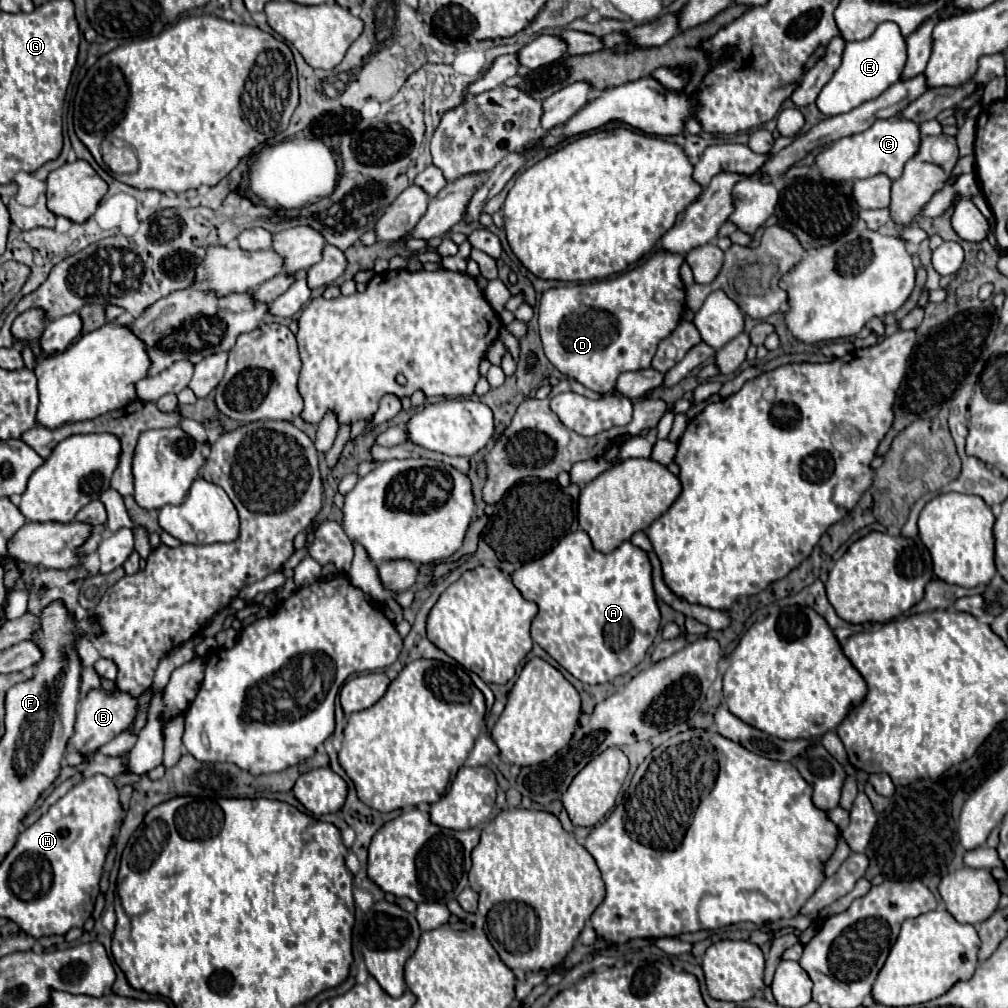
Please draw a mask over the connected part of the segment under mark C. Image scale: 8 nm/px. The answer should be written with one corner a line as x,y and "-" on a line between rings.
902,115
890,119
876,119
876,123
870,129
828,143
816,155
814,167
828,181
856,181
878,173
884,173
894,181
902,175
906,161
918,153
920,141
922,141
920,123
904,119

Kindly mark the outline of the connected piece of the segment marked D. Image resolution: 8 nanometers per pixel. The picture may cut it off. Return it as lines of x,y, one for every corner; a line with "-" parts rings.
656,251
646,263
634,267
612,279
602,279
588,285
566,285
548,289
538,307
538,325
540,337
544,343
544,353
548,361
566,377
576,379
584,387
596,393
612,393
616,387
616,379
624,371
640,371
648,369
650,361
656,353
656,347
662,339
666,339
678,325
680,315
686,305
684,283
680,279
680,265
684,257
678,253

